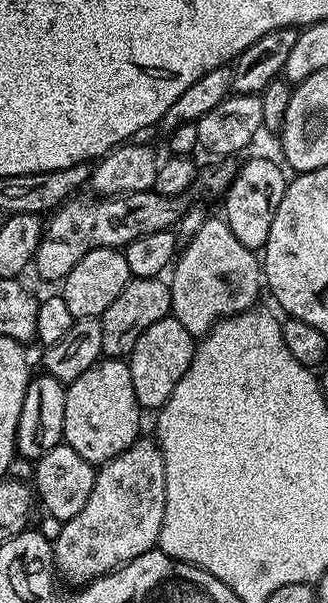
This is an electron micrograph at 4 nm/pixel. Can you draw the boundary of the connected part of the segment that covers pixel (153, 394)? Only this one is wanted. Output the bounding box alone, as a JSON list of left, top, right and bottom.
[126,315,196,411]

